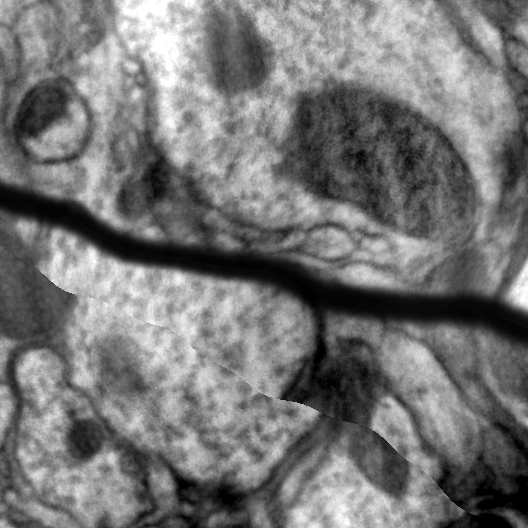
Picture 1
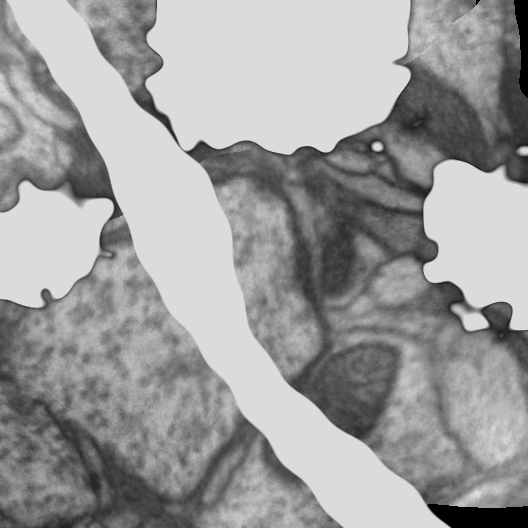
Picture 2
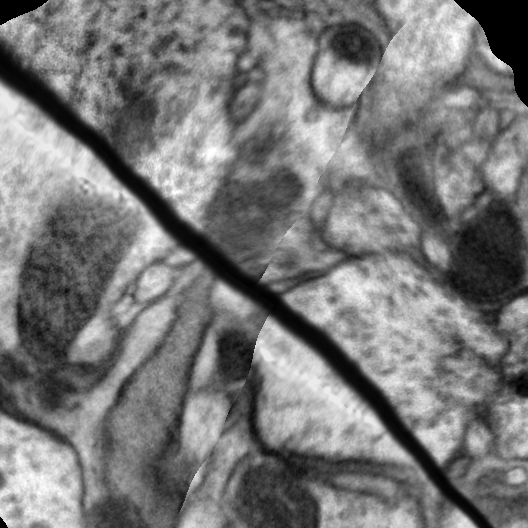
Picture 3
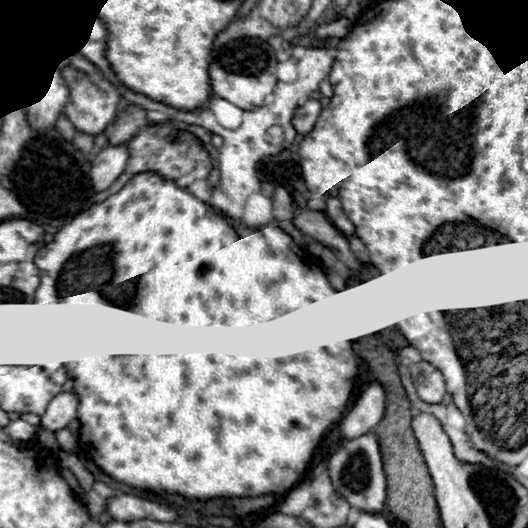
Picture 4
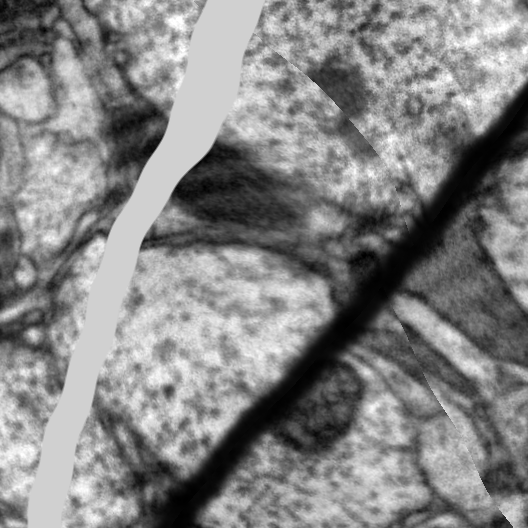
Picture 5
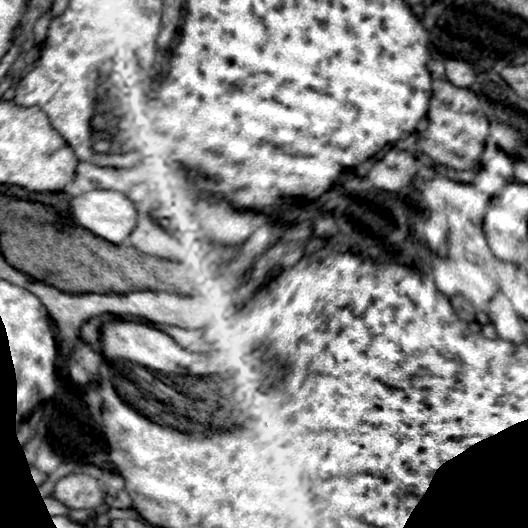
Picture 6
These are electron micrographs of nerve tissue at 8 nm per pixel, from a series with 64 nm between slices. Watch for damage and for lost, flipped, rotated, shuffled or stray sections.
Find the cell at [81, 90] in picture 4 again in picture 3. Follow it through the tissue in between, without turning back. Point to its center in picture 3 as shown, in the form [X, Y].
[460, 182]

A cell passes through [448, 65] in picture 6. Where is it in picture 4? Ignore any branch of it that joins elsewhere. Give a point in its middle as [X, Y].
[108, 164]

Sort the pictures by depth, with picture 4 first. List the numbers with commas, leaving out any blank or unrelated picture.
4, 1, 3, 6, 2, 5

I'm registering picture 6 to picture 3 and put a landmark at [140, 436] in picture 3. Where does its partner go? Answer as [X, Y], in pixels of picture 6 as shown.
[70, 257]

